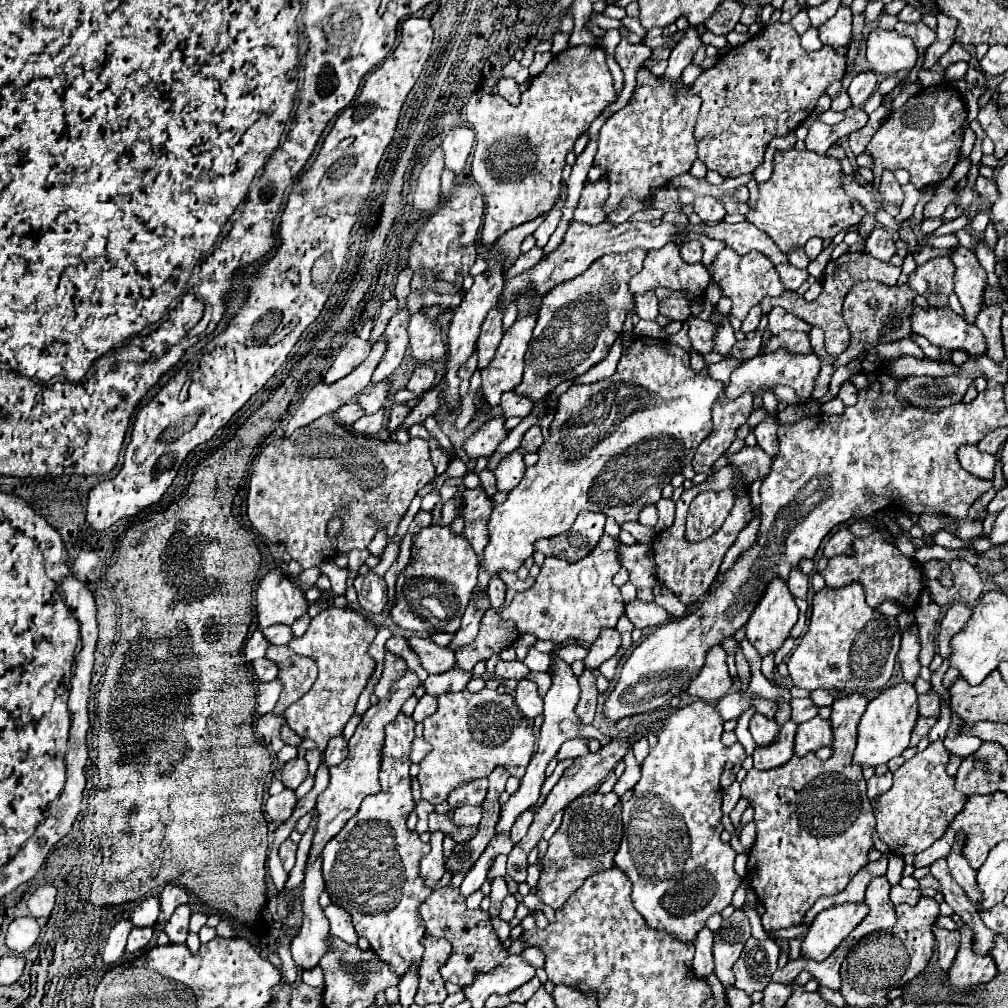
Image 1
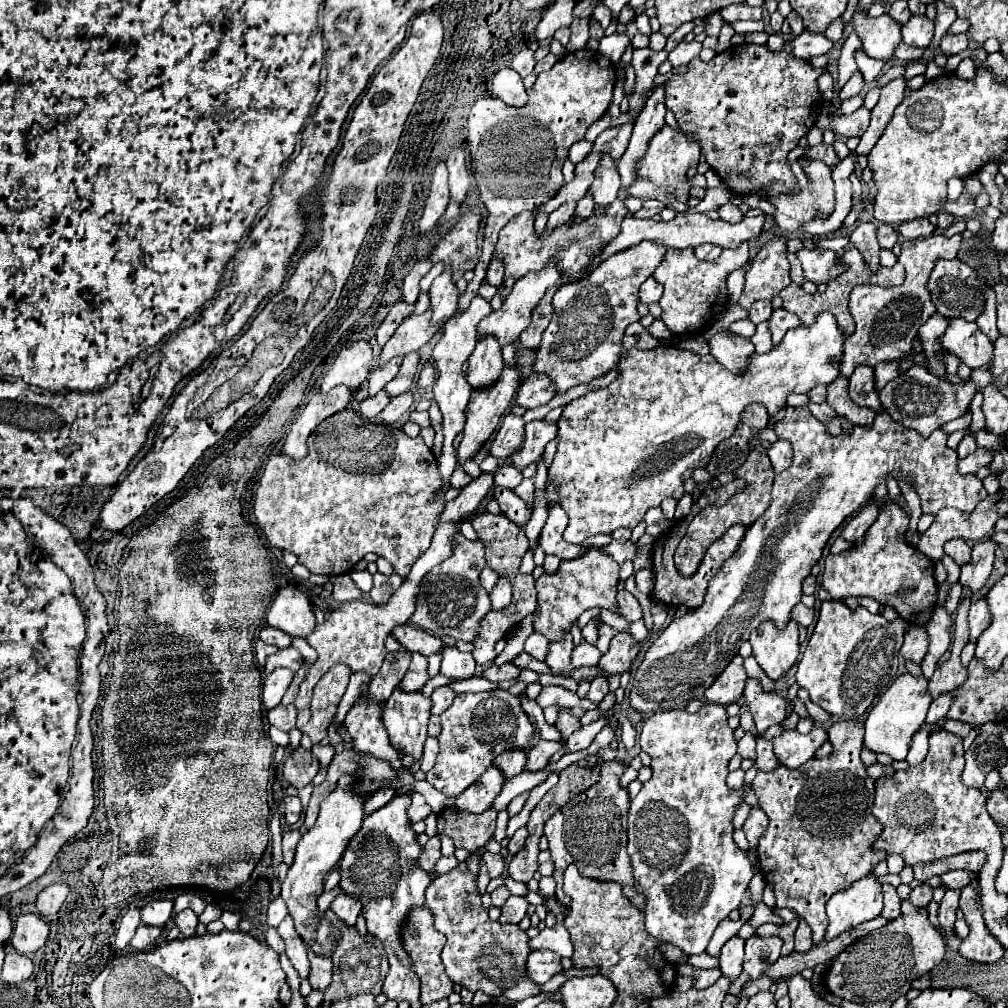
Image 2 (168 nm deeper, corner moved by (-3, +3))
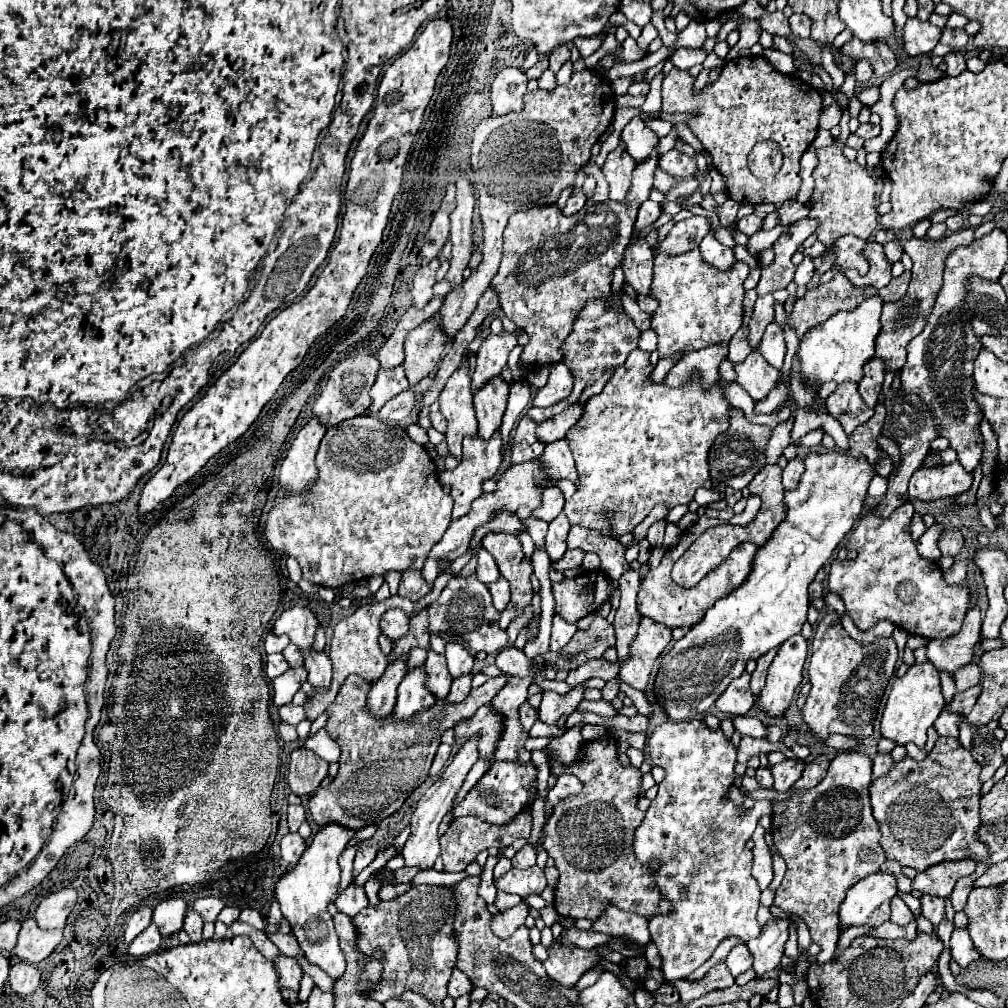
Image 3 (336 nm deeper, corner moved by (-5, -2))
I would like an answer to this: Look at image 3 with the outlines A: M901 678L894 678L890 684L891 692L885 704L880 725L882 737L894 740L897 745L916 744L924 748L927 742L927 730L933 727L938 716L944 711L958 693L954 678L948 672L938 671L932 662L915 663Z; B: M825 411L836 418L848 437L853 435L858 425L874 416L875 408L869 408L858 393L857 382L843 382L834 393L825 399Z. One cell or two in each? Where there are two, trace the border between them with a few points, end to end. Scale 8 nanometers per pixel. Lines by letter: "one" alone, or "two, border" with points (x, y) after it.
A: two, border (939, 671), (939, 687), (946, 704)
B: one

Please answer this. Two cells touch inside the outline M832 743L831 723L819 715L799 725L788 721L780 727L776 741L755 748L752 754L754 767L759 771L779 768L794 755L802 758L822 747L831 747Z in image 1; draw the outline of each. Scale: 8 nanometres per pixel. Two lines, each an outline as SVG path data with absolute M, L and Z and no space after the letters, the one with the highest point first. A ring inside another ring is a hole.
M818 715L812 720L800 722L797 726L793 745L794 755L802 758L822 747L831 747L832 743L831 723Z
M788 721L780 727L776 741L769 746L757 746L752 754L755 769L765 771L779 768L794 756L794 738L797 724Z

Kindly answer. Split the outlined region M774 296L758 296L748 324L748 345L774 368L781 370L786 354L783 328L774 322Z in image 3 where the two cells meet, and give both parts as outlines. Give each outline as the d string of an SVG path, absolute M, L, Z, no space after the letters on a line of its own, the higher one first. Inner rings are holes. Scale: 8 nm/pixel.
M769 293L765 296L758 296L752 312L752 318L748 324L748 345L751 346L752 351L758 351L760 347L760 341L766 328L774 322L775 310L774 310L774 296Z
M772 322L764 331L758 353L774 368L781 370L786 354L786 342L783 328Z

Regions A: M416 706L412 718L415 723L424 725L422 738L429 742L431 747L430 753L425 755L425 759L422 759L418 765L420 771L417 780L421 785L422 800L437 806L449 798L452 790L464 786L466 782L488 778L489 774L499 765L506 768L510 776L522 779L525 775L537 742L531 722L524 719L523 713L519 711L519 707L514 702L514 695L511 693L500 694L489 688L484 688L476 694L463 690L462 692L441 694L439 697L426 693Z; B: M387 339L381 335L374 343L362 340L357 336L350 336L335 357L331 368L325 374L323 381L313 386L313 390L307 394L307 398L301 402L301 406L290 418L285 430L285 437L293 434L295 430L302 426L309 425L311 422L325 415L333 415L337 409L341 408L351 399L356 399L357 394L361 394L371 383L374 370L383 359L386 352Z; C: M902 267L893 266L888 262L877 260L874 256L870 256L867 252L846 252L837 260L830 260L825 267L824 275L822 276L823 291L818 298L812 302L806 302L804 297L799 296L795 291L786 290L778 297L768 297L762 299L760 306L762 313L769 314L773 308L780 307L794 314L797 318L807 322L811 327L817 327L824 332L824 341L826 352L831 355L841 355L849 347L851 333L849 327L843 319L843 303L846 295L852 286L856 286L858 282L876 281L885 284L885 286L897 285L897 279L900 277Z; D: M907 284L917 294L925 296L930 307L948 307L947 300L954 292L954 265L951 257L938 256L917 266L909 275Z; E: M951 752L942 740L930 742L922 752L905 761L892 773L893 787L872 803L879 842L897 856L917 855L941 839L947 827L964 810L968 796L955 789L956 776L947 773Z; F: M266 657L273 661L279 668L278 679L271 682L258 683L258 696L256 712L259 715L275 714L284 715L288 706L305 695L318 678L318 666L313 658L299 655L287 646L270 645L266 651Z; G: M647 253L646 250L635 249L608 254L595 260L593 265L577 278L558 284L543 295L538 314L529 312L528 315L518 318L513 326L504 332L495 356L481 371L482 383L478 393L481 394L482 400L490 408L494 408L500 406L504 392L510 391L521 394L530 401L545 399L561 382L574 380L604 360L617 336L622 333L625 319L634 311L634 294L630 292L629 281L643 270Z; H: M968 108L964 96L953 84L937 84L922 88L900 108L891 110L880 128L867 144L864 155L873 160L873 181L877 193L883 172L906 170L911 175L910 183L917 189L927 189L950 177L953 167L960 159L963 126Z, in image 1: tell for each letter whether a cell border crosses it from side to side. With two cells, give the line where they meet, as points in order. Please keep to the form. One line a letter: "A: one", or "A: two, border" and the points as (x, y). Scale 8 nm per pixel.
A: two, border (438, 697), (437, 709), (422, 722)
B: two, border (372, 343), (368, 355), (355, 369), (332, 383), (323, 381)
C: one
D: one
E: one
F: two, border (278, 679), (282, 689), (272, 708), (272, 712)
G: two, border (537, 314), (523, 357), (521, 381), (514, 390)
H: one

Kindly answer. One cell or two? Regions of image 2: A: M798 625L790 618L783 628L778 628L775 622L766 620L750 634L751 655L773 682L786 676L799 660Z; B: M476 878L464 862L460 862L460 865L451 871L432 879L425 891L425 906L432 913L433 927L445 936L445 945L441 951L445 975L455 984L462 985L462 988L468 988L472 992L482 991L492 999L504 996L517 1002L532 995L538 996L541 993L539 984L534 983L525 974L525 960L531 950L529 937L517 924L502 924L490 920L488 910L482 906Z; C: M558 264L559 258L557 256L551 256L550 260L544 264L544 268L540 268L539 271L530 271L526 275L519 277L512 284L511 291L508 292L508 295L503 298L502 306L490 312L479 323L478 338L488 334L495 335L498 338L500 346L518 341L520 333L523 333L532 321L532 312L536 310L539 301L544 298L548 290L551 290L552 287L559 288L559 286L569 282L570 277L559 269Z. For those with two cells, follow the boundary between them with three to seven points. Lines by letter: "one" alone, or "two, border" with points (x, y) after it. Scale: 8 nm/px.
A: one
B: one
C: one

